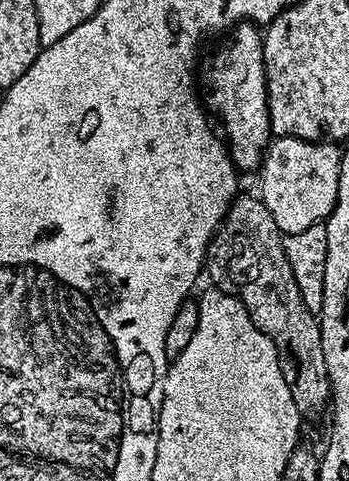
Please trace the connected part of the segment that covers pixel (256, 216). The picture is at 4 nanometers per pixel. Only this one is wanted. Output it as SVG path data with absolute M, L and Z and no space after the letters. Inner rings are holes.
M236 197L227 210L223 223L215 230L211 242L207 245L205 274L211 277L210 285L214 289L231 294L249 312L249 320L273 344L279 353L281 372L285 376L285 384L289 384L289 402L300 415L319 414L328 409L331 400L331 381L325 368L325 352L321 348L321 328L319 319L309 308L305 308L305 300L301 300L301 292L297 280L293 280L293 268L289 268L289 260L283 247L284 235L280 234L269 208L265 208L262 197Z

